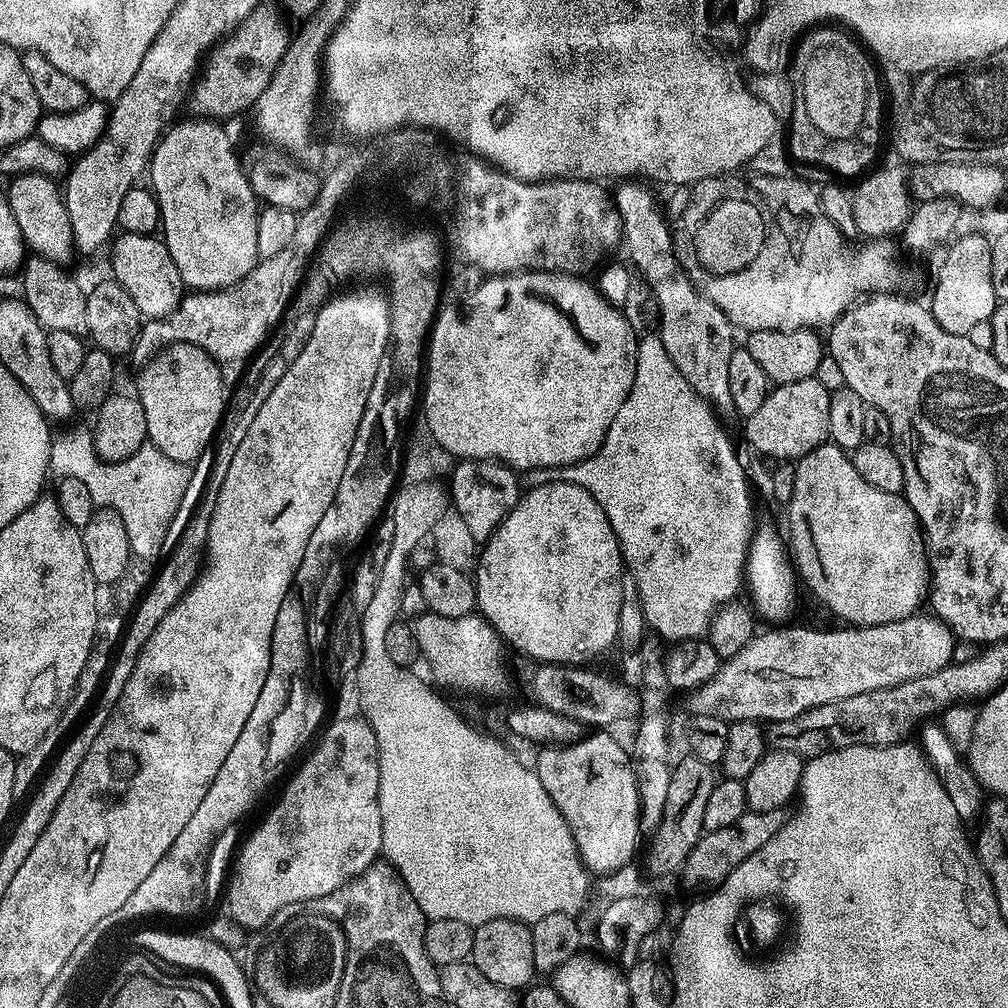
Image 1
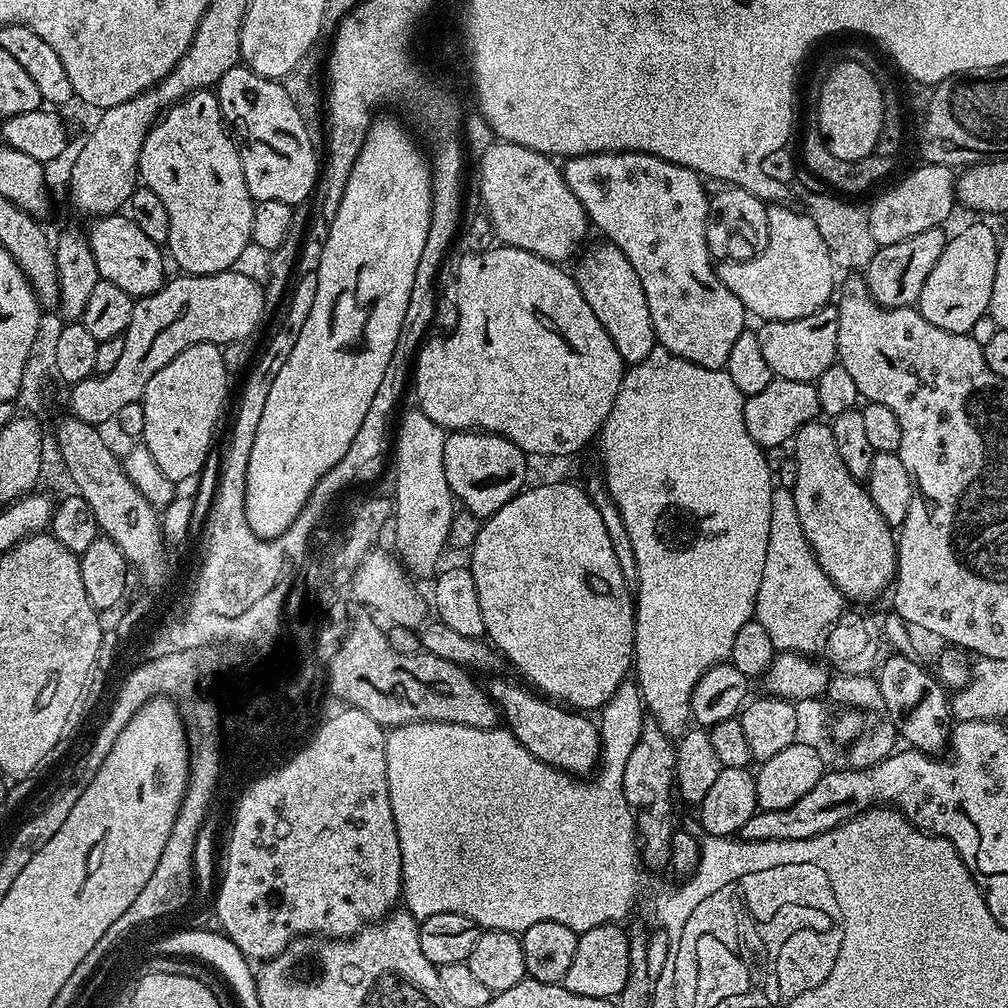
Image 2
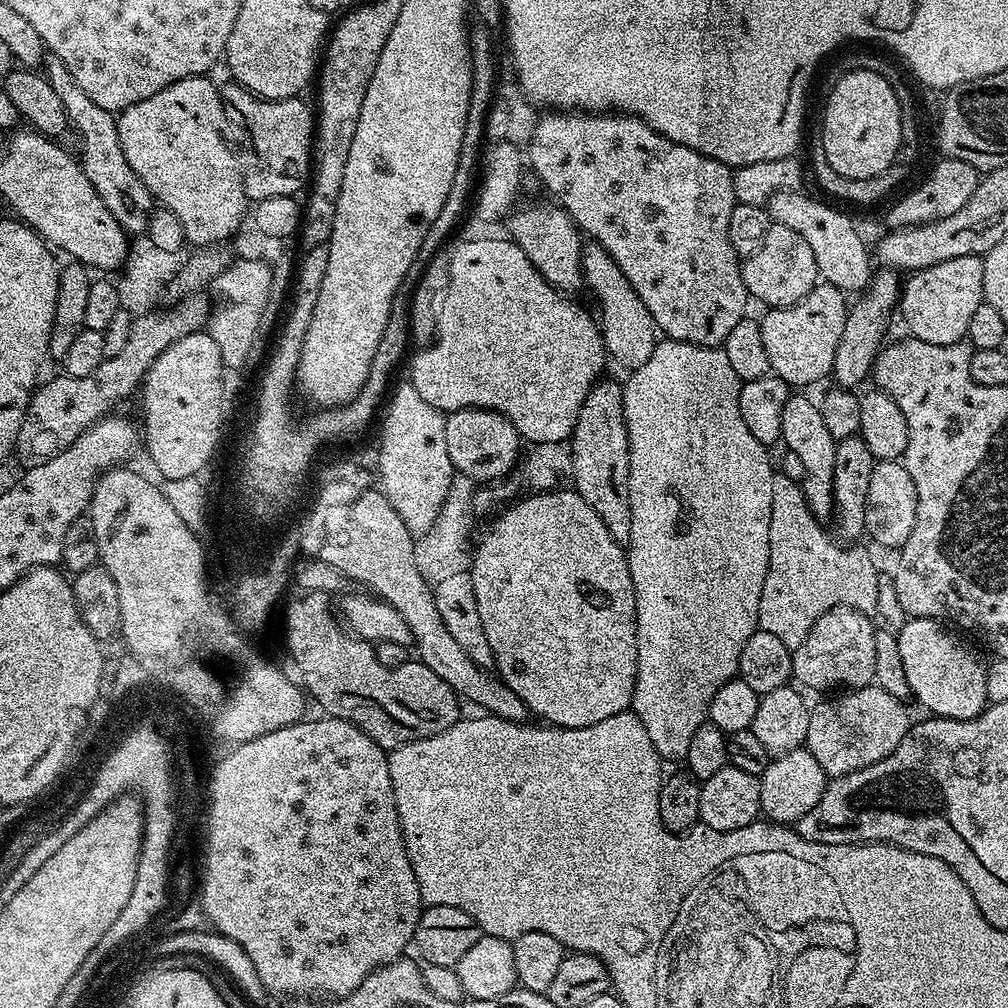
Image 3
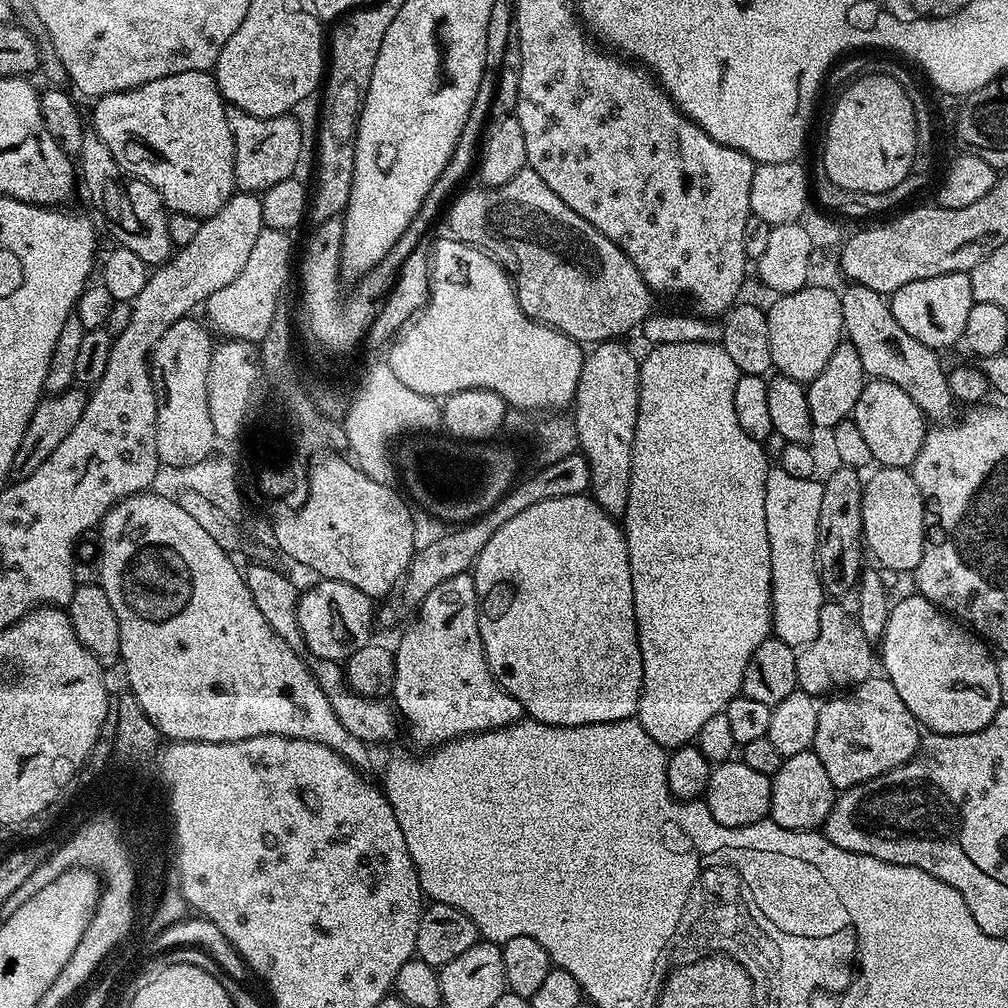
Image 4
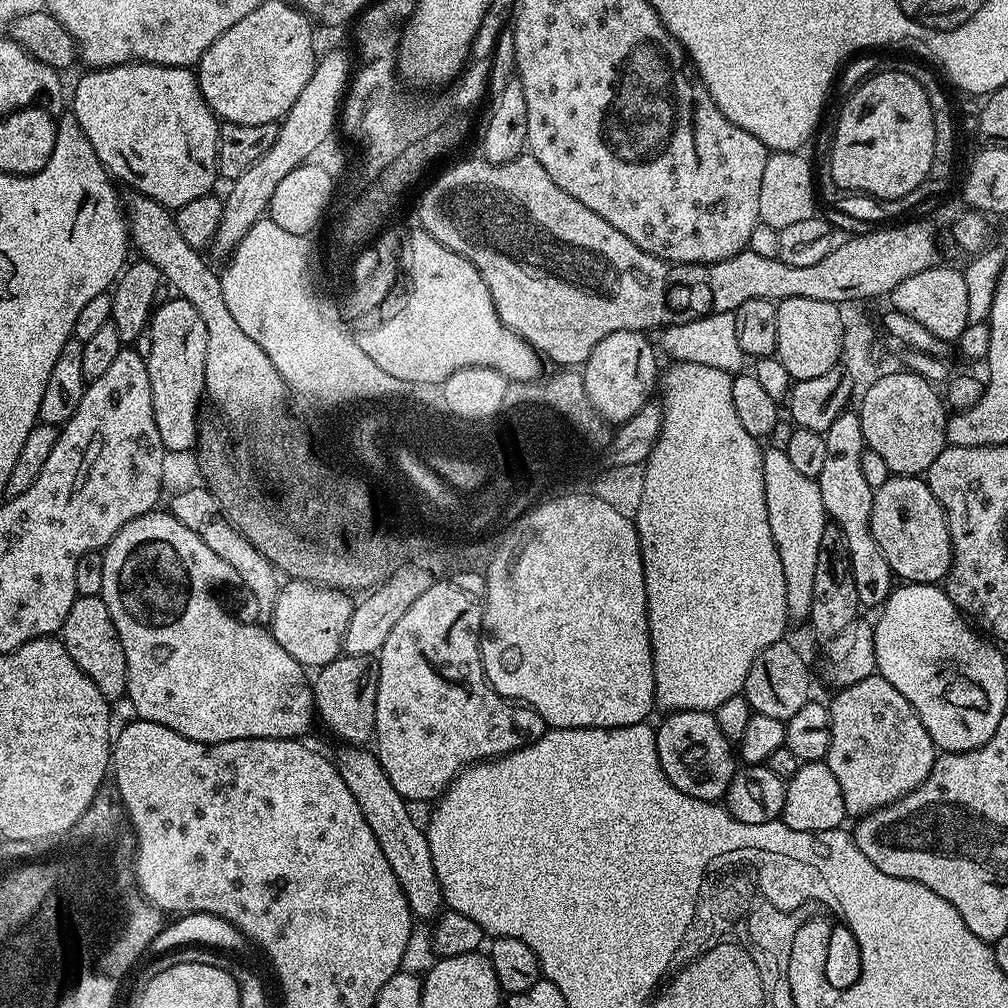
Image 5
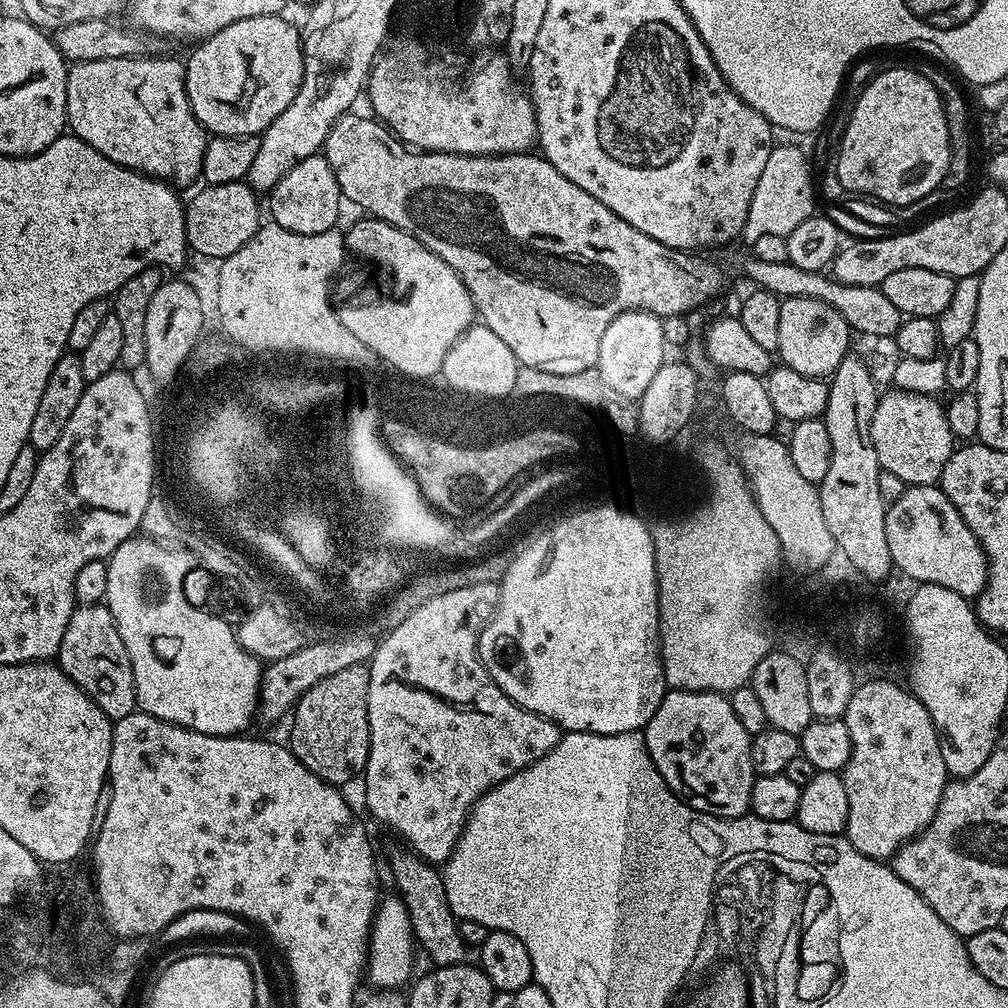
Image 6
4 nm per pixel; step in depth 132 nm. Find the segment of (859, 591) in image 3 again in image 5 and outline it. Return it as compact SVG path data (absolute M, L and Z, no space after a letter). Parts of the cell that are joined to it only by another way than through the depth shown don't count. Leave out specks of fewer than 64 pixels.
M783 447L764 452L764 489L766 510L770 518L770 534L778 546L778 558L782 558L782 574L786 574L786 602L791 619L804 621L811 615L814 594L814 570L818 570L818 546L822 546L822 534L829 527L827 512L822 506L820 485L806 478L790 462Z

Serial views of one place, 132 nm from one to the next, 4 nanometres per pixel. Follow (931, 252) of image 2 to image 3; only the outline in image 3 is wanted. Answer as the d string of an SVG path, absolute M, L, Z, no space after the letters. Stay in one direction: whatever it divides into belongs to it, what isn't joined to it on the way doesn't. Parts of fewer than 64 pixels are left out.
M881 267L873 271L868 287L864 289L857 304L848 310L846 326L842 326L842 338L838 338L838 350L834 354L831 379L841 388L859 389L859 384L871 377L876 356L882 347L880 339L888 328L888 319L897 311L902 291L902 276L897 269Z

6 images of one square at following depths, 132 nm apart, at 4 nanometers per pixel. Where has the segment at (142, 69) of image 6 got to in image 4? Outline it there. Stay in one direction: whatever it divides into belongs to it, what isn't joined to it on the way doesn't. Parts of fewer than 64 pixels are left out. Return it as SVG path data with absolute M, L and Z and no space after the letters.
M183 72L146 82L125 92L101 96L92 108L91 131L114 154L114 162L129 176L145 180L164 200L169 213L181 212L197 218L212 216L237 191L234 178L234 138L226 118L226 101L220 94L215 75L207 72Z

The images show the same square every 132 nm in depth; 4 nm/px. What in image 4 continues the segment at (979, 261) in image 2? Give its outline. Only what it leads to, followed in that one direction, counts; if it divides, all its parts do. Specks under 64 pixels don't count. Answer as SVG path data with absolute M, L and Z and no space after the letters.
M966 272L938 274L938 278L922 278L922 282L906 282L906 286L890 296L892 313L898 326L902 326L910 338L918 338L918 342L933 350L961 343L973 302L972 278Z

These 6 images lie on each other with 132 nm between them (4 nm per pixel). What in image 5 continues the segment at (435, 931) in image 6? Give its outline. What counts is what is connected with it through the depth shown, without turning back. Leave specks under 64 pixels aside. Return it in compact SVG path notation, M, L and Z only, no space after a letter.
M344 746L341 749L334 756L336 769L342 774L350 794L354 794L354 802L358 802L358 810L362 810L362 818L366 818L366 826L374 830L374 838L378 838L378 846L382 846L382 854L386 854L386 862L390 862L390 870L394 870L394 876L406 894L406 902L413 917L417 921L431 921L440 915L444 896L440 892L438 874L434 870L434 858L430 858L425 829L416 825L408 809L411 808L409 801L404 800L398 790L394 790L375 751L364 746Z

